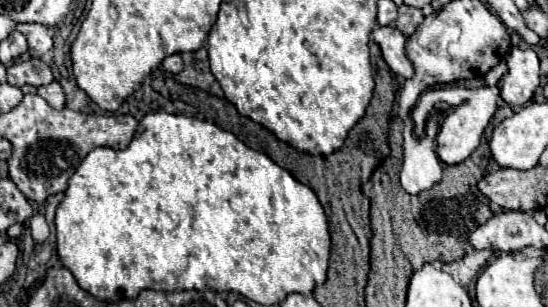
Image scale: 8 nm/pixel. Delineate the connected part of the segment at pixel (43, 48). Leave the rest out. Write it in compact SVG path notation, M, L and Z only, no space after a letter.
M22 23L22 25L16 25L16 29L26 35L32 57L44 57L52 49L52 35L50 35L48 27L36 25L36 23L32 23L32 25Z

